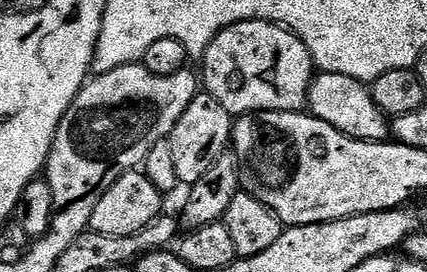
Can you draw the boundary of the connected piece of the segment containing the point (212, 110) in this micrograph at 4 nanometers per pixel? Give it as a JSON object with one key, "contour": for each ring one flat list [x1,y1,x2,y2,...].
{"contour":[[208,94,195,96,188,110,180,114,180,122,176,122,176,126,170,131,168,137,172,146,172,159,176,165,176,178,179,185,189,186,200,182,200,178,204,178,204,174,212,170,214,163,221,156,227,155,232,144,233,131,232,114,224,110,224,106,216,102,216,98]]}

